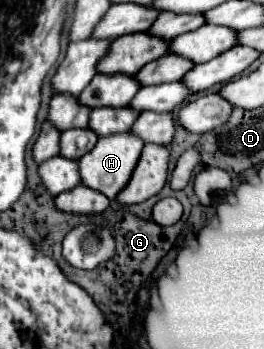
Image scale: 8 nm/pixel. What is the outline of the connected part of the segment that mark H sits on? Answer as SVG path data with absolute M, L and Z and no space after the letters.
M132 131L100 137L96 147L80 159L82 183L86 187L102 191L108 199L116 199L116 195L126 187L128 179L132 179L132 171L136 169L136 163L142 155L142 149L144 149L144 141L138 135L134 135Z

